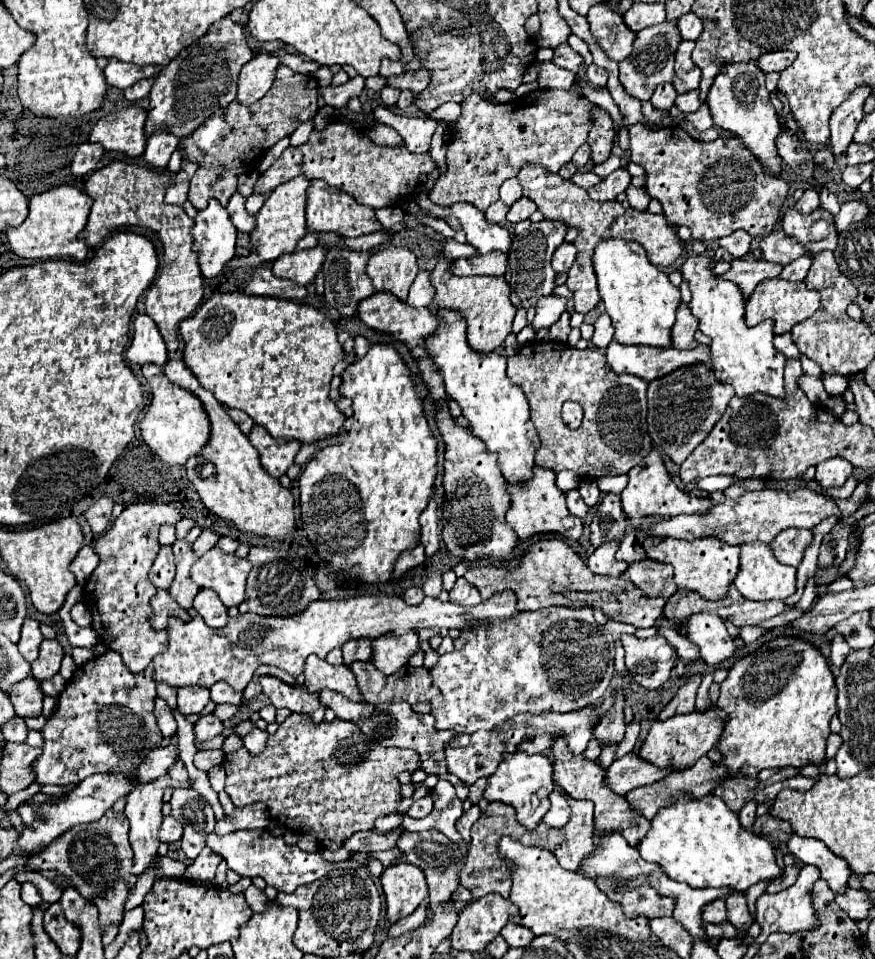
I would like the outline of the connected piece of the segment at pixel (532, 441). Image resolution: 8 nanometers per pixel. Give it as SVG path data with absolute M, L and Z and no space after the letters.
M442 309L438 313L438 331L426 339L430 357L438 365L448 397L458 401L464 417L470 421L472 433L480 437L490 453L498 453L498 465L512 485L526 483L532 477L534 455L540 447L540 437L530 421L530 407L524 391L506 375L506 357L498 353L482 355L468 347L466 325L460 313Z

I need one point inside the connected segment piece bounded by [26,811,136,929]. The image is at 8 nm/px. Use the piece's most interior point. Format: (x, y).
(97, 857)

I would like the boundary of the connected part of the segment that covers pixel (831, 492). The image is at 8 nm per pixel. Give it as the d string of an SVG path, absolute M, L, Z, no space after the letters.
M850 477L842 487L822 487L822 491L828 495L828 497L838 497L838 499L846 499L846 497L852 497L852 491L856 489L858 481L854 477Z

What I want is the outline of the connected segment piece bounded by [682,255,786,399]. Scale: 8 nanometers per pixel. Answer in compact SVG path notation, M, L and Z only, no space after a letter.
M692 255L682 265L682 277L688 279L692 301L690 311L700 321L698 329L712 339L712 365L718 383L728 383L734 387L738 397L764 393L776 399L784 399L784 367L786 357L776 351L774 339L774 322L766 319L756 327L744 323L744 299L732 281L720 281L710 271L710 259L704 255Z

